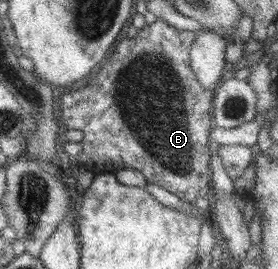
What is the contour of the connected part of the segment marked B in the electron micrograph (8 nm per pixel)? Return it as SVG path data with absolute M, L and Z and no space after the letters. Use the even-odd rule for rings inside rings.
M157 18L150 25L144 24L136 36L125 38L115 47L112 56L99 67L98 73L84 87L67 90L55 101L56 119L64 129L82 130L82 152L78 161L98 174L116 172L126 168L138 170L148 183L166 189L182 199L193 203L195 197L210 199L211 184L209 159L214 147L208 139L212 127L211 99L213 92L198 85L188 65L188 46L194 32L178 30Z

